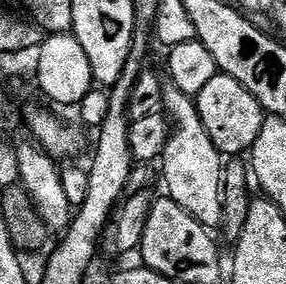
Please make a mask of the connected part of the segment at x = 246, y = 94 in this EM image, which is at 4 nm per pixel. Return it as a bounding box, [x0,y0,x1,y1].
[195,71,267,159]

